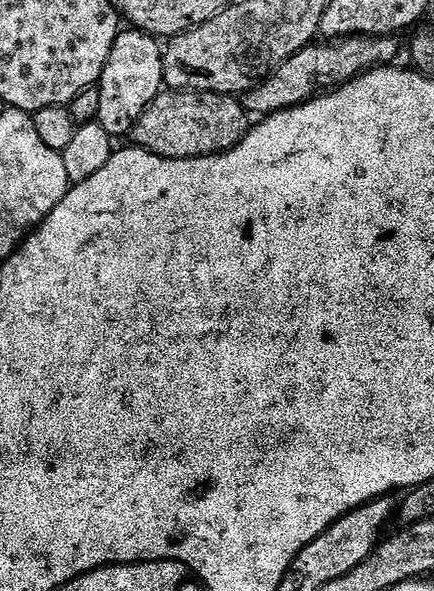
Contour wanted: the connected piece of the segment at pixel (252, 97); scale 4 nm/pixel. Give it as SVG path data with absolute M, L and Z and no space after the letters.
M349 37L343 42L334 42L331 46L303 46L298 53L278 65L278 69L271 72L267 78L241 95L243 112L254 118L253 120L266 120L271 114L293 111L294 107L309 104L314 98L325 95L331 88L341 88L346 82L357 80L361 74L389 67L386 65L398 54L397 37Z

